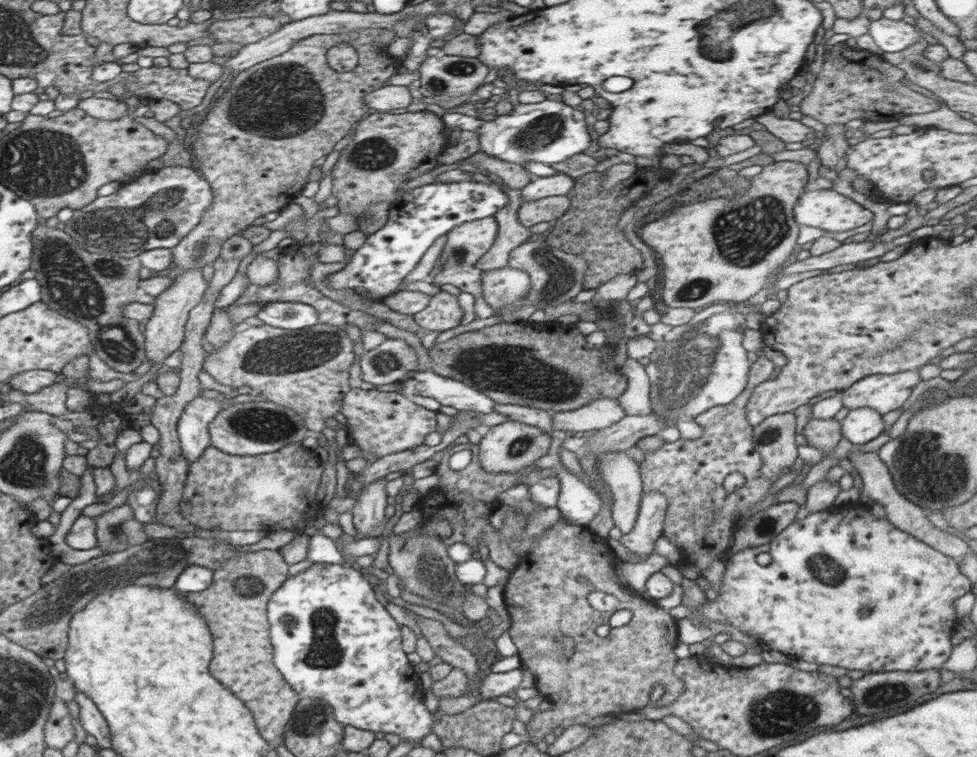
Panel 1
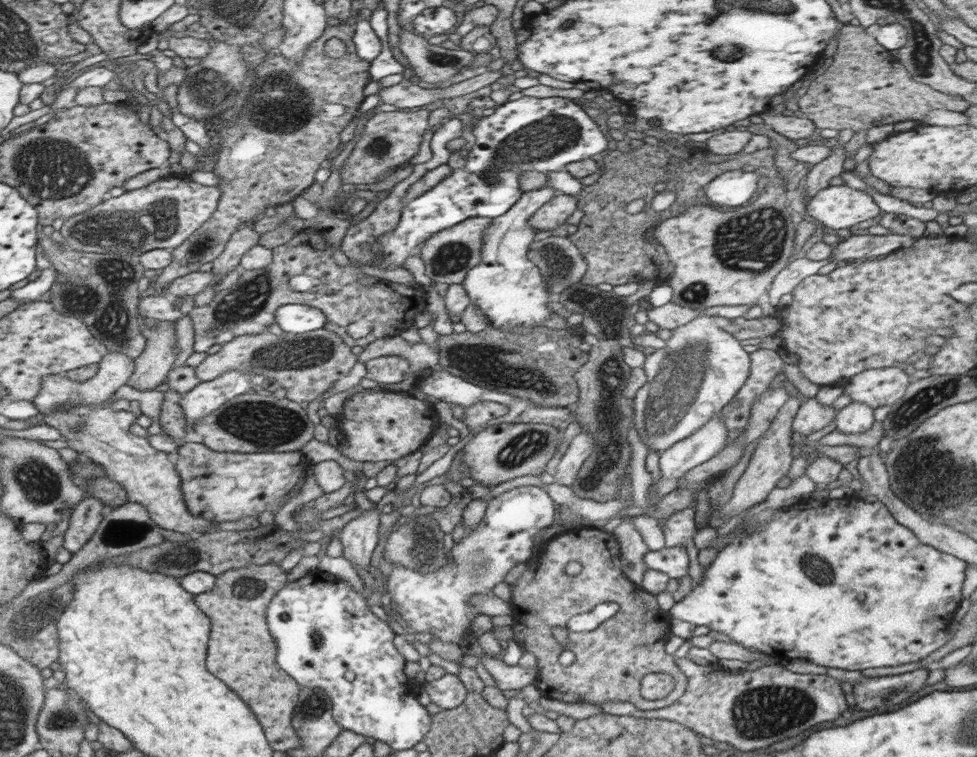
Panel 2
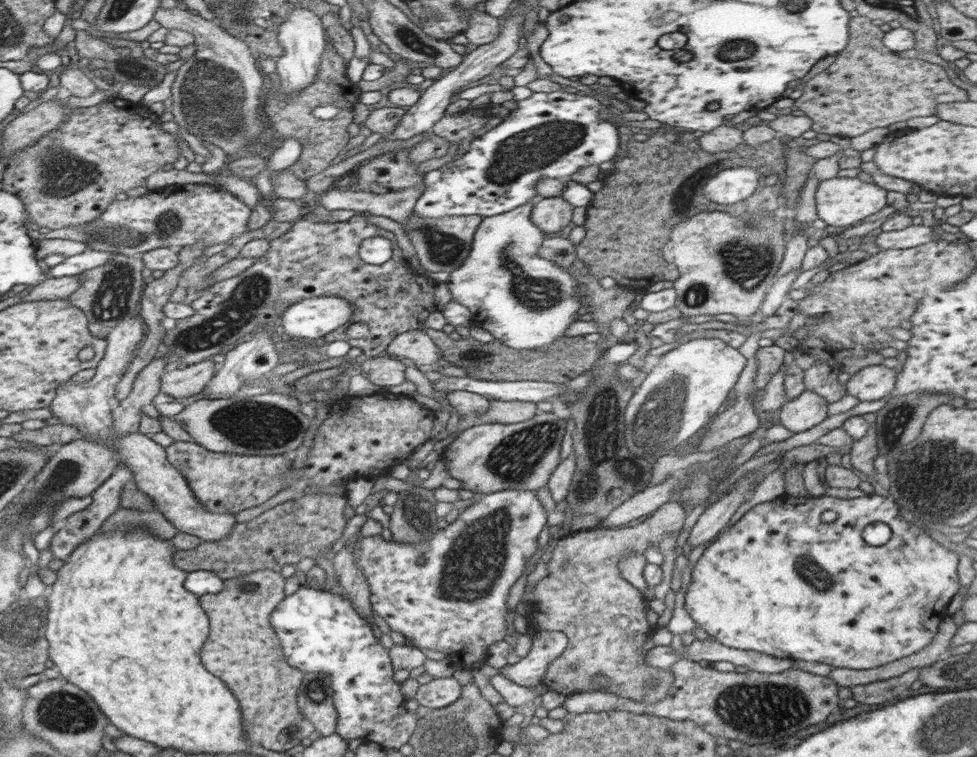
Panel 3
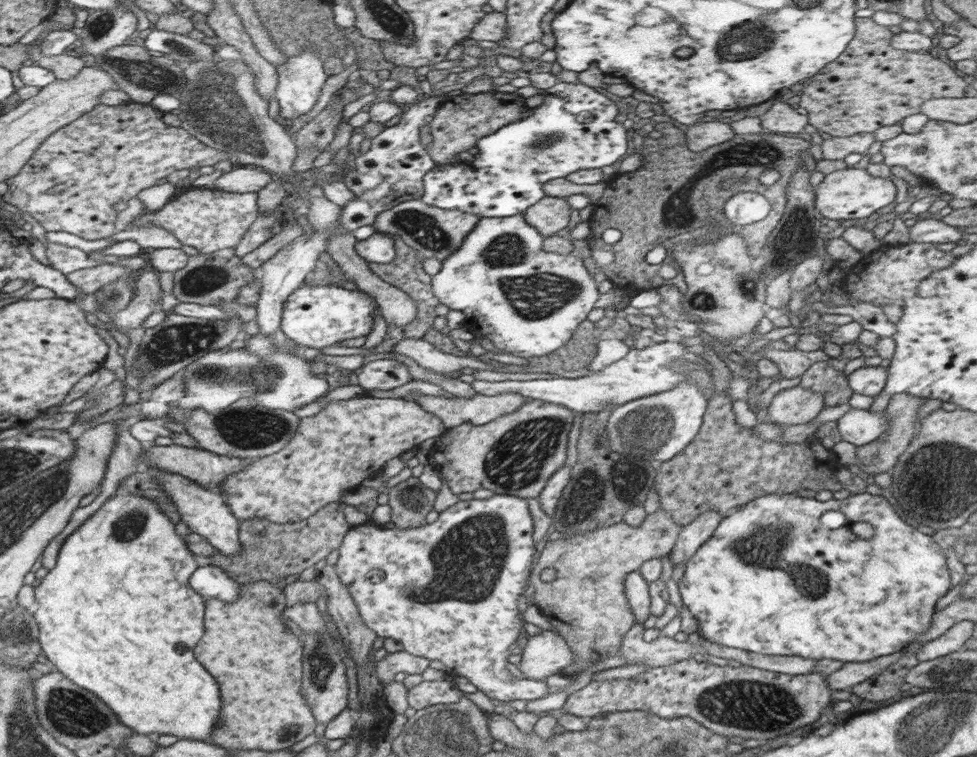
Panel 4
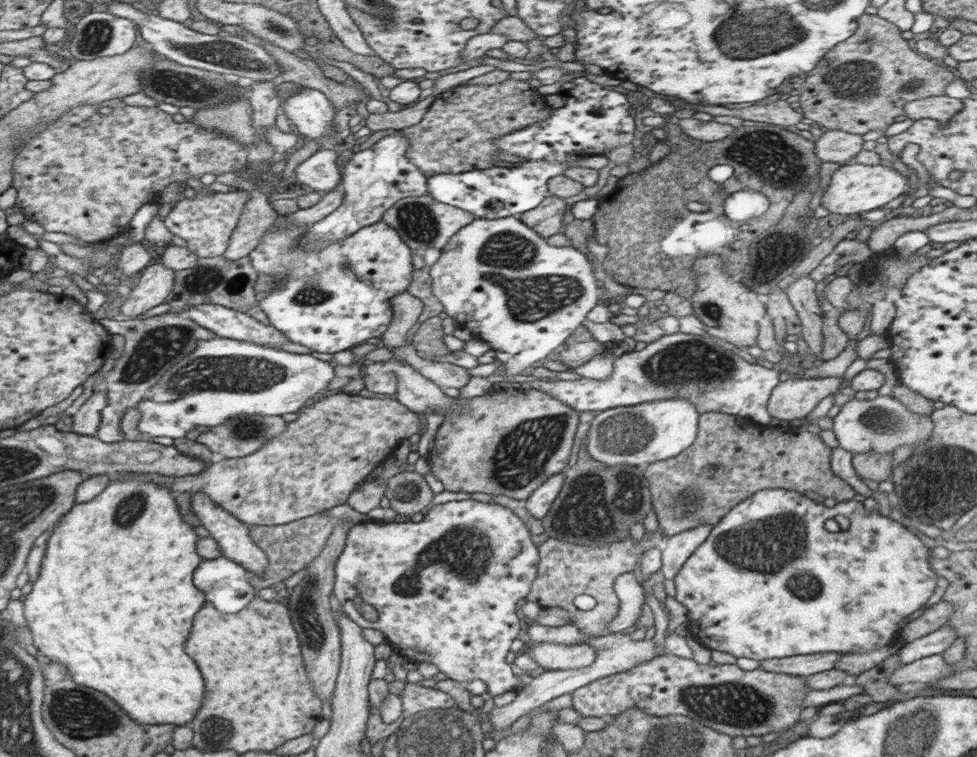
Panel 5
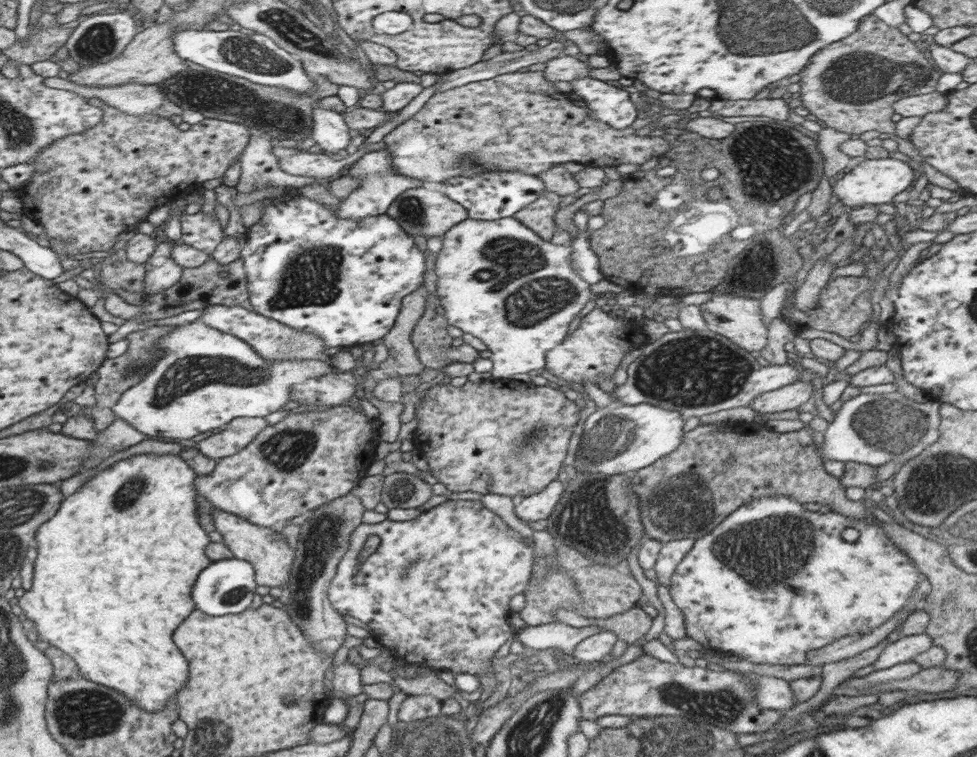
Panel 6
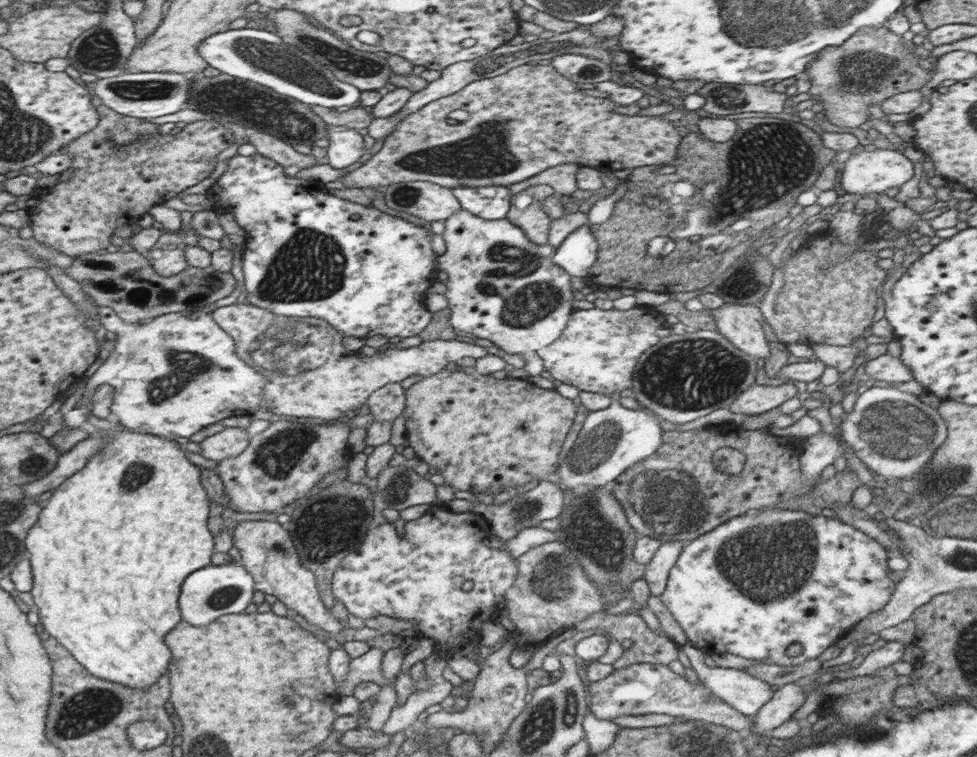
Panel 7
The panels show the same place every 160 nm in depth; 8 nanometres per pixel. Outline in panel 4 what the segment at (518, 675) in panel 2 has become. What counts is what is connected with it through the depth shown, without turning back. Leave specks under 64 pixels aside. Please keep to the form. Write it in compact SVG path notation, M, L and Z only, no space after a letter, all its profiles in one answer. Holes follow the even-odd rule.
M553 630L530 636L521 655L522 662L518 669L528 679L544 681L549 676L563 673L564 668L574 664L574 655L565 639Z

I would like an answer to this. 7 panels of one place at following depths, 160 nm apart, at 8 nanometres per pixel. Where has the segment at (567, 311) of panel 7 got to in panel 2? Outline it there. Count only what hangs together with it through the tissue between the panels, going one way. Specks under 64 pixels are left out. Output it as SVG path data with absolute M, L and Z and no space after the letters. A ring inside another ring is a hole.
M550 185L540 190L523 191L520 200L508 210L493 219L489 230L485 232L485 241L482 247L482 261L466 273L466 279L463 280L462 286L470 297L472 303L482 309L482 312L489 318L489 324L499 328L518 326L519 333L531 333L540 323L553 313L546 304L555 300L554 294L549 294L547 284L545 284L539 269L527 259L527 253L532 248L534 235L538 230L529 225L529 218L541 208L546 202L550 201L557 192Z

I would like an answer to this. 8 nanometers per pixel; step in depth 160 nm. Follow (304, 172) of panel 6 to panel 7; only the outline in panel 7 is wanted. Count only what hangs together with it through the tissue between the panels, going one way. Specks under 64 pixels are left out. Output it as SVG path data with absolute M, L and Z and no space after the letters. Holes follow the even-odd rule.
M254 130L249 136L248 144L256 148L256 153L272 159L283 169L296 165L300 169L311 168L317 165L316 158L310 154L300 154L294 150L293 144L286 144L276 136Z

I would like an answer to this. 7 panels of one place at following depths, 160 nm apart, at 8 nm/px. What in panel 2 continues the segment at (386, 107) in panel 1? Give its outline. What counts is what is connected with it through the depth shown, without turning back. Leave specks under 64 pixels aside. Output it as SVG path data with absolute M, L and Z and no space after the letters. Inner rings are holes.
M488 71L484 74L473 76L464 82L459 82L446 87L436 86L433 89L424 89L411 81L410 86L395 84L383 88L380 92L380 100L384 104L392 104L398 108L416 108L435 107L441 102L452 102L456 96L464 96L470 92L476 92L484 86L496 82L502 73L500 71Z

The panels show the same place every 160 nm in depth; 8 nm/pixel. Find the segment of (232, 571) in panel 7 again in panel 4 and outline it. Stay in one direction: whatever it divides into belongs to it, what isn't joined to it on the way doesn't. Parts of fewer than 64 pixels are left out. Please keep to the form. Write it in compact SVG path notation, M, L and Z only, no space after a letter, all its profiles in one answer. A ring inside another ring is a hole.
M218 566L198 567L190 578L190 586L204 598L234 603L240 596L241 585Z

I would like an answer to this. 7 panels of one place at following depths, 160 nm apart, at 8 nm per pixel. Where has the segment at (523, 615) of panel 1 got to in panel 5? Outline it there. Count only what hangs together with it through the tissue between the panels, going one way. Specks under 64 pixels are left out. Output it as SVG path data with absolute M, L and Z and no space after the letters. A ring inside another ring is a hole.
M658 529L646 533L641 541L635 541L630 534L616 542L598 546L578 546L563 540L546 540L537 546L539 564L537 576L531 584L527 601L540 605L541 608L562 608L573 616L575 625L584 635L594 635L598 638L604 634L606 627L619 612L619 598L616 595L614 583L621 574L632 571L641 554L656 547L665 537L665 532ZM579 595L594 597L596 606L593 610L583 612L574 606L574 599Z

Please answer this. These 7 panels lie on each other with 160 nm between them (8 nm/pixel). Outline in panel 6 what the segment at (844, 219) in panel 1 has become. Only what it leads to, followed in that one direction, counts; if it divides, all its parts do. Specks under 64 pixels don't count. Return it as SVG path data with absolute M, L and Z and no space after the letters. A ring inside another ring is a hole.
M889 157L882 160L868 160L863 158L860 159L858 166L855 166L850 172L841 173L839 179L836 180L836 183L831 188L833 189L836 198L851 209L864 207L870 204L877 205L890 203L897 194L911 188L912 182L914 182L914 170L906 162L894 160Z

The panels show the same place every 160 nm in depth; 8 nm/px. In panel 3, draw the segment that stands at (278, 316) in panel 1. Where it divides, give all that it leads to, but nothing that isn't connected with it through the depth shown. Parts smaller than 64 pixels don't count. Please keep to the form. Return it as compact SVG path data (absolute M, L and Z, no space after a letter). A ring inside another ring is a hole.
M316 296L290 305L281 315L284 332L290 337L317 342L338 327L346 327L353 308L340 296Z

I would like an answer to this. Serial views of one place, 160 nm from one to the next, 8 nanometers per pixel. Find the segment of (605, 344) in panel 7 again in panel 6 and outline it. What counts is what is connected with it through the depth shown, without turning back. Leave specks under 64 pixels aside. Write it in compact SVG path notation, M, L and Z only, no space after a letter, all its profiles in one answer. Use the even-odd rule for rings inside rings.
M595 308L586 316L578 318L566 338L546 353L545 368L561 381L588 381L599 384L598 379L610 377L622 358L635 348L648 344L639 322L613 318L600 308Z

